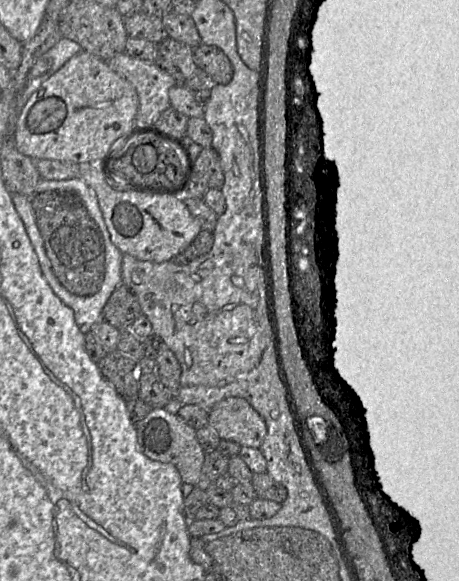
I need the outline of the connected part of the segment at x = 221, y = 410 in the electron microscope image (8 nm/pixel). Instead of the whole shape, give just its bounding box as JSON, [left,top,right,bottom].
[208,397,267,448]

